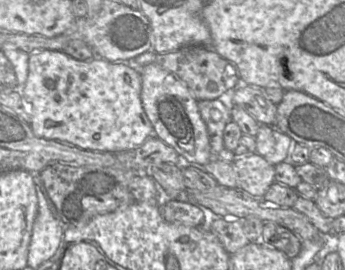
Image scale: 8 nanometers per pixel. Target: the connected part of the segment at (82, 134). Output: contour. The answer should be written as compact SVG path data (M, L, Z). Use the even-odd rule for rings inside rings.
M44 50L29 55L26 83L20 88L31 105L30 127L36 137L72 144L83 150L120 152L142 145L154 135L154 128L141 101L142 79L128 62L109 62L100 57L80 61L58 50Z

